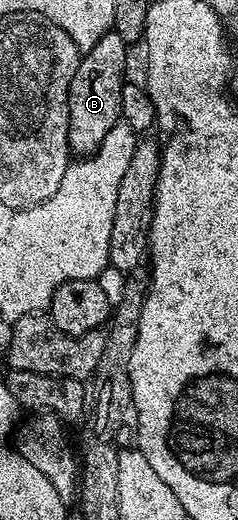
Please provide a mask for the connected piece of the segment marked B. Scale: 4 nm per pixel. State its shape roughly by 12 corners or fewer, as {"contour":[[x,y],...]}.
{"contour":[[125,39],[84,49],[69,87],[69,150],[99,150],[121,120]]}

